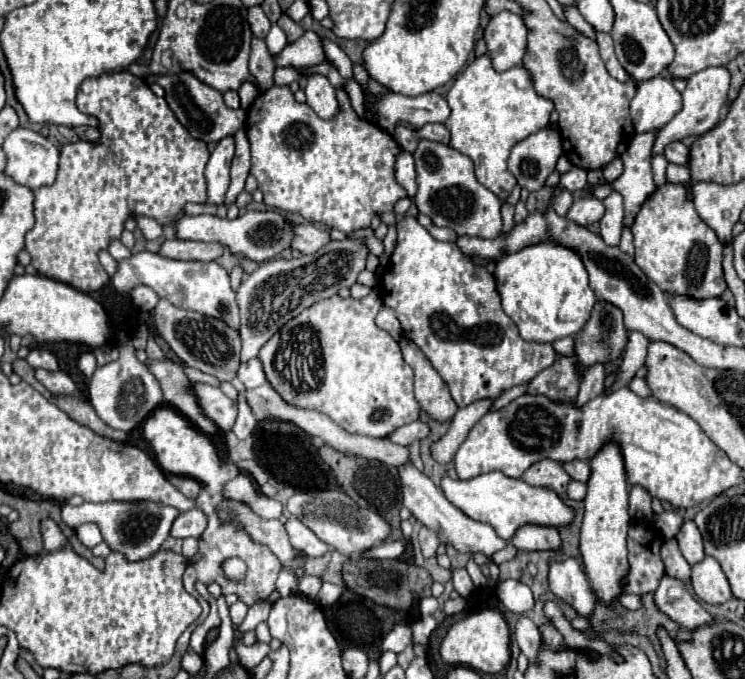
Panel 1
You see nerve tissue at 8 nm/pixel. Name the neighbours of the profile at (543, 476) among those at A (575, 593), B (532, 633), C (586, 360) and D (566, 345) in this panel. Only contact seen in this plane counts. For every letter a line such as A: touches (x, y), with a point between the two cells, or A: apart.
A: apart
B: apart
C: apart
D: apart

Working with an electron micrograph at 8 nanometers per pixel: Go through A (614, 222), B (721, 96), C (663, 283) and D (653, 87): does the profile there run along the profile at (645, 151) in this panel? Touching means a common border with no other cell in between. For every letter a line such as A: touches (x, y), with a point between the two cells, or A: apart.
A: touches (623, 206)
B: touches (654, 141)
C: touches (641, 206)
D: touches (646, 131)

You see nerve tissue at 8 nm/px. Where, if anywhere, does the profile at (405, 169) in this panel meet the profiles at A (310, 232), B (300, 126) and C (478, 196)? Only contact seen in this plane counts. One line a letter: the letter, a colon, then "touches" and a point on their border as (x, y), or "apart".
A: apart
B: touches (396, 177)
C: touches (416, 176)

